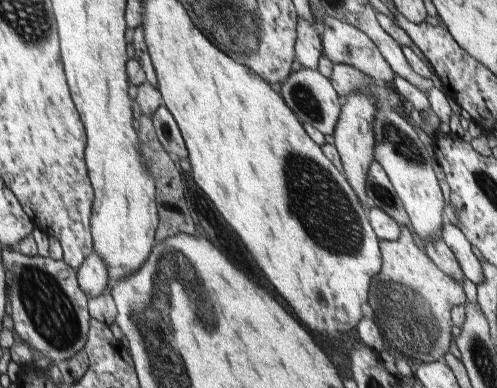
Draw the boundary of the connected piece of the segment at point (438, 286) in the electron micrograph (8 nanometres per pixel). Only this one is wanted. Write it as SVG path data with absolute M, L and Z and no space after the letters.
M401 227L401 237L397 241L380 241L379 248L383 264L380 272L372 277L369 288L369 304L375 314L375 323L379 325L383 336L388 338L388 344L392 344L400 356L412 358L412 364L428 364L440 360L448 351L454 351L451 312L455 306L468 304L463 283L456 282L442 272L414 243L412 230L406 227Z

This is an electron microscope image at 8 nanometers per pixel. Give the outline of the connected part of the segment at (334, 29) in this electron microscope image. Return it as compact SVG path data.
M328 14L323 24L319 29L323 54L333 63L356 67L377 81L392 82L395 72L366 33Z

